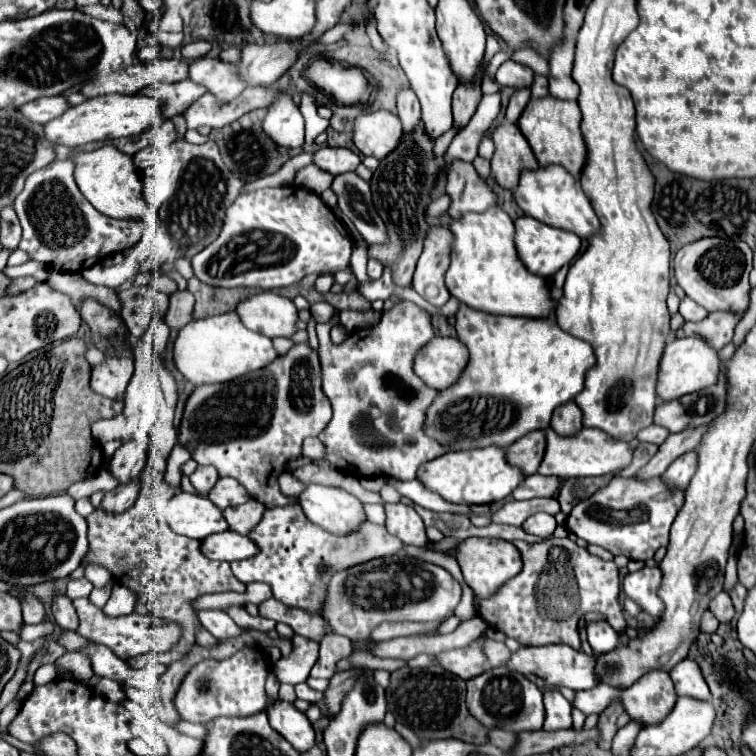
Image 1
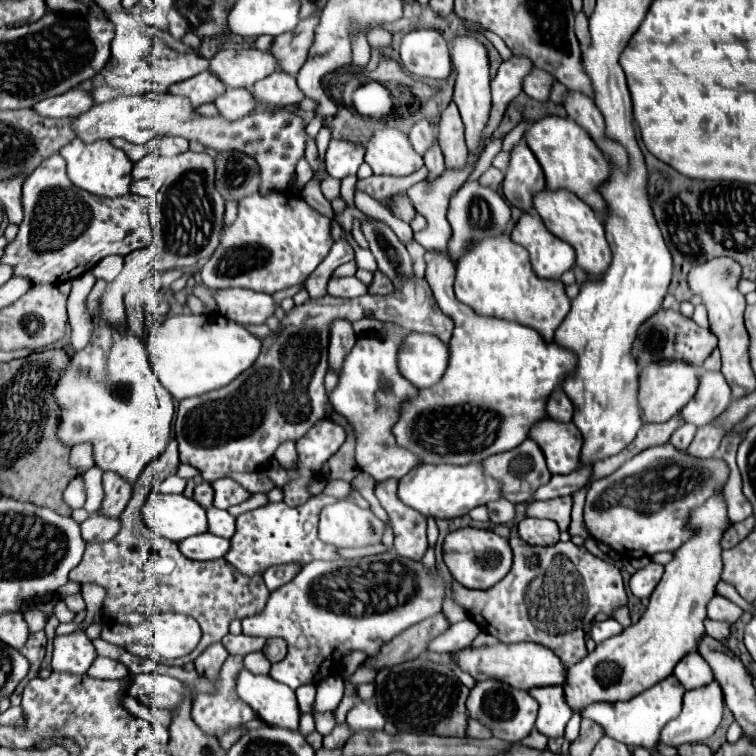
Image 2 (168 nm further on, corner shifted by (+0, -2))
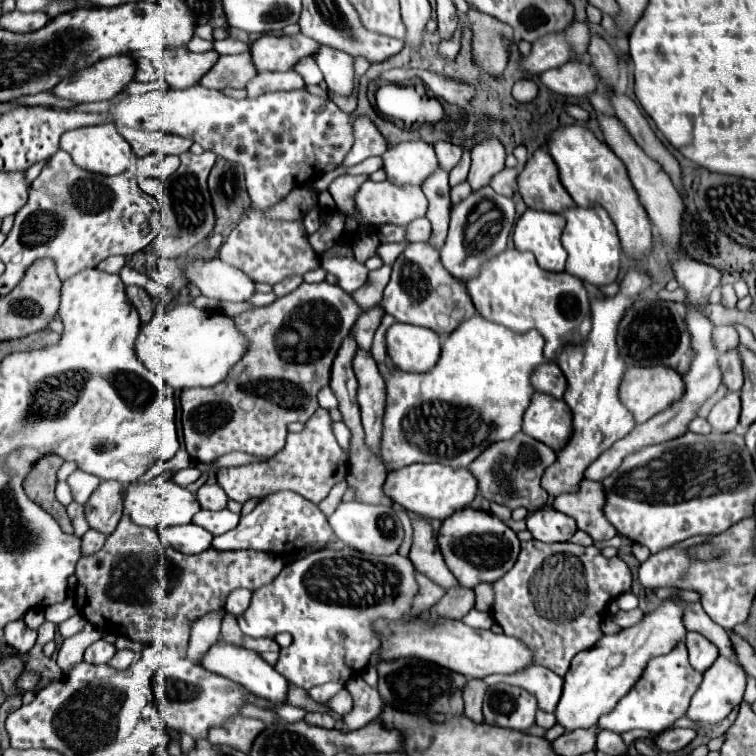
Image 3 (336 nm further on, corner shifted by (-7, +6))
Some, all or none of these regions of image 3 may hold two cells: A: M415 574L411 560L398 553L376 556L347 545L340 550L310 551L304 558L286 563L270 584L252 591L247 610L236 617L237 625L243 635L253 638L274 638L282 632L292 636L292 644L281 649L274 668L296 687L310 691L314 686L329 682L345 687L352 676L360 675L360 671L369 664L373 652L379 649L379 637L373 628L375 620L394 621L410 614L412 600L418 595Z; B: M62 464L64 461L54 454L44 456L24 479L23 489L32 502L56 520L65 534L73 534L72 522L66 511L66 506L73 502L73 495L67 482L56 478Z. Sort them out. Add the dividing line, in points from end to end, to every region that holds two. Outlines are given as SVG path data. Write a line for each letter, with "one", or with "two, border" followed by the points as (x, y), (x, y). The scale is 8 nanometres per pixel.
A: one
B: two, border (58, 481), (55, 484), (54, 496), (65, 507)

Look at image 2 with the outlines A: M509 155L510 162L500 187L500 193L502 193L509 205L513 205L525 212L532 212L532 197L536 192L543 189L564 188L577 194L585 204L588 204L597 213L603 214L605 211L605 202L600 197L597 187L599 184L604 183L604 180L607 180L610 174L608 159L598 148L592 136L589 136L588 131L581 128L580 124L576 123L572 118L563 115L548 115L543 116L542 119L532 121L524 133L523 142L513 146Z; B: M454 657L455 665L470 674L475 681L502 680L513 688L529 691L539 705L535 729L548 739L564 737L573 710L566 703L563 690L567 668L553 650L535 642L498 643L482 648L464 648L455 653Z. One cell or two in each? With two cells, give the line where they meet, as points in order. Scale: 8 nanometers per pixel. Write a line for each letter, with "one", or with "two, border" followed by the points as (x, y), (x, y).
A: two, border (523, 142), (539, 163), (547, 188)
B: two, border (562, 687), (559, 685), (548, 685), (532, 687), (529, 691)

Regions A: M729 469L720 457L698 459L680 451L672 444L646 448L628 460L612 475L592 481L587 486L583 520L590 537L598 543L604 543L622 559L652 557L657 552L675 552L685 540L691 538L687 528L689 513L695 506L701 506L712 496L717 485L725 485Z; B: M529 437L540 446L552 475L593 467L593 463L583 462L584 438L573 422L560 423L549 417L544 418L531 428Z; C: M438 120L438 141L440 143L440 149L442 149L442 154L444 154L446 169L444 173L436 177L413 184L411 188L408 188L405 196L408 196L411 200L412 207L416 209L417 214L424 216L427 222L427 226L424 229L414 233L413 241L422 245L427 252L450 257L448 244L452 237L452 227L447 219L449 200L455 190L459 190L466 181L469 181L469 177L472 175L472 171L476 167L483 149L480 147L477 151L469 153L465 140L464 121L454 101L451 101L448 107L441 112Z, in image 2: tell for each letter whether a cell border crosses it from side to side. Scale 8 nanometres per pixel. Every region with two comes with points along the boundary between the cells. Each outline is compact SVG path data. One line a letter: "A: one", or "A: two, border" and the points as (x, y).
A: one
B: one
C: two, border (468, 152), (462, 166), (446, 167)

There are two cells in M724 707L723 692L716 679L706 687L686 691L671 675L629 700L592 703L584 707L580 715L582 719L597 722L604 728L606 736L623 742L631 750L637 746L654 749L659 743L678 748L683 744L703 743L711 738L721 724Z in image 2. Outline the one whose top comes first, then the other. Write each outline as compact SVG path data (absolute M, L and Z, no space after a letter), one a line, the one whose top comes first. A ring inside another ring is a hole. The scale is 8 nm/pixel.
M671 675L629 700L615 703L606 703L605 701L592 703L588 707L584 707L580 715L582 719L597 722L601 728L604 728L606 736L623 742L631 750L637 746L654 749L659 744L659 736L664 726L681 714L684 693L686 693L684 686L674 675Z
M716 679L706 687L686 691L681 714L664 726L659 736L659 743L678 748L683 744L697 744L707 741L716 733L716 729L721 724L724 707L723 692Z

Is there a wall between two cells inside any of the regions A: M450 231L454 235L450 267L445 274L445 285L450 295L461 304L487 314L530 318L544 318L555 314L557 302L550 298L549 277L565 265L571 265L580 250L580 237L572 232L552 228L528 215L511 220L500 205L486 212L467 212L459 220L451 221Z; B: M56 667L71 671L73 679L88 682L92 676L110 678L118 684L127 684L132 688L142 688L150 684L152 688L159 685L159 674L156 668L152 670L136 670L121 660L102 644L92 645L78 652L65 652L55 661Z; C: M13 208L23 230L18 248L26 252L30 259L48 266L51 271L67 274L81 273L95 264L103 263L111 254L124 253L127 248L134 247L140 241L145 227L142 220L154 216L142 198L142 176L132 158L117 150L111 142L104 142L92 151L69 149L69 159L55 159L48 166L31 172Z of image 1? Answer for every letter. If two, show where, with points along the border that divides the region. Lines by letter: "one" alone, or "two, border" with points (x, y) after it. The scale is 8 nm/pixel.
A: two, border (513, 221), (513, 240), (519, 259), (528, 270), (548, 279)
B: two, border (81, 651), (89, 658), (91, 667), (97, 675)
C: two, border (69, 158), (74, 164), (73, 177), (77, 188), (98, 210), (115, 218), (141, 220)

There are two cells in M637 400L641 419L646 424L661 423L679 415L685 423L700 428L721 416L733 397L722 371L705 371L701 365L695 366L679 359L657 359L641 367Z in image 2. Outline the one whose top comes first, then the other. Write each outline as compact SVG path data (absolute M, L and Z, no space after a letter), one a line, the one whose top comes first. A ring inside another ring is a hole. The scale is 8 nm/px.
M657 359L650 365L641 367L639 376L639 400L641 419L646 424L661 423L679 415L680 410L692 400L700 385L700 375L703 372L701 365L685 363L679 359Z
M703 370L696 394L686 407L680 410L679 416L685 423L700 428L721 416L732 400L731 388L722 371Z

